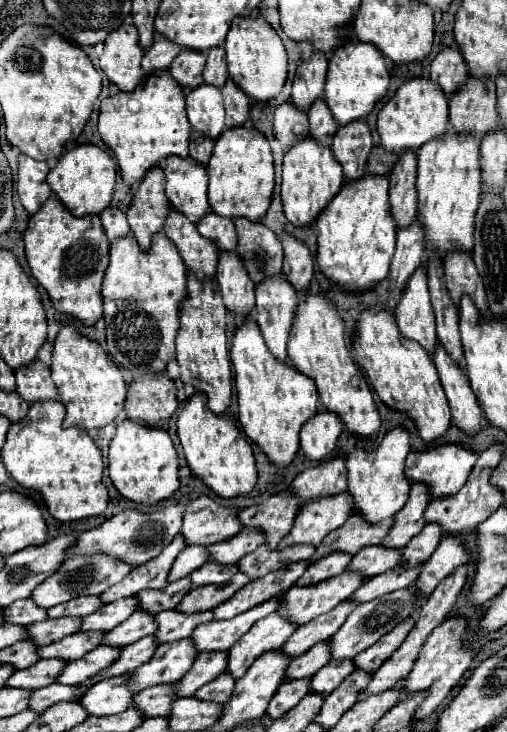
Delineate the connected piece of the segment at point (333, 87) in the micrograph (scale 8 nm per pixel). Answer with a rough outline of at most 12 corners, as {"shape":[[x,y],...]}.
{"shape":[[346,39],[324,99],[340,125],[364,119],[390,73],[372,43]]}

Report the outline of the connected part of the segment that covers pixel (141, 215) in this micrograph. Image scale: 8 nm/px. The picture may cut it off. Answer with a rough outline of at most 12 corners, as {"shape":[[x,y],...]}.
{"shape":[[162,167],[140,181],[126,211],[142,249],[170,211]]}

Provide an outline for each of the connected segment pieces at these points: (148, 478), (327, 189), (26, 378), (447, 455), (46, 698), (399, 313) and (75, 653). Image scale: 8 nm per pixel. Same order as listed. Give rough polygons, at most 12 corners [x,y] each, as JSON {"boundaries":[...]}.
{"boundaries":[[[116,425],[108,475],[126,499],[152,505],[178,489],[166,429]],[[300,139],[284,153],[282,203],[294,225],[312,223],[340,191],[330,147]],[[32,361],[14,371],[26,401],[58,399],[50,369]],[[460,443],[410,451],[406,477],[432,497],[460,491],[478,455]],[[52,683],[34,691],[30,709],[46,711],[60,701],[76,701],[84,685]],[[418,267],[394,309],[400,333],[434,353],[426,271]],[[78,631],[40,647],[40,657],[80,659],[106,631]]]}

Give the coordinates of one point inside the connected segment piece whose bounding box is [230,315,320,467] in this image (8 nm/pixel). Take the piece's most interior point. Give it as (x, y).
(274, 400)

